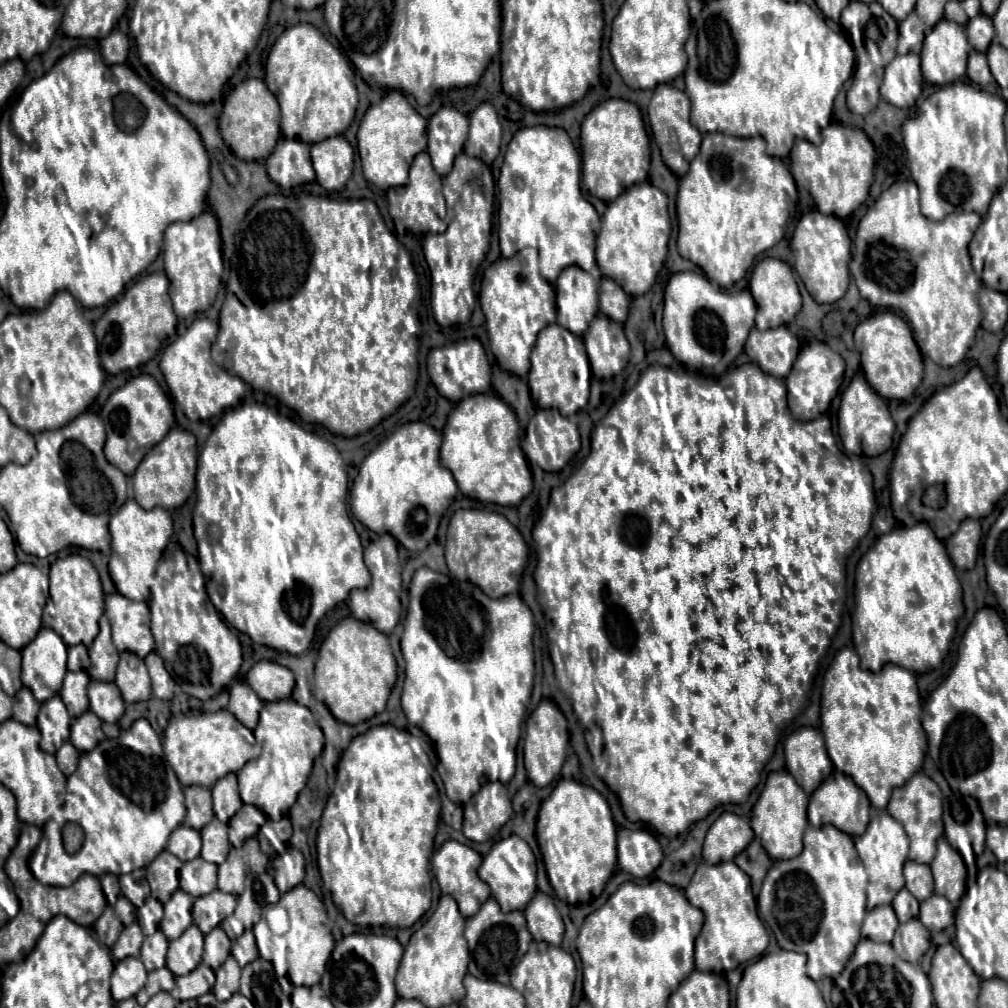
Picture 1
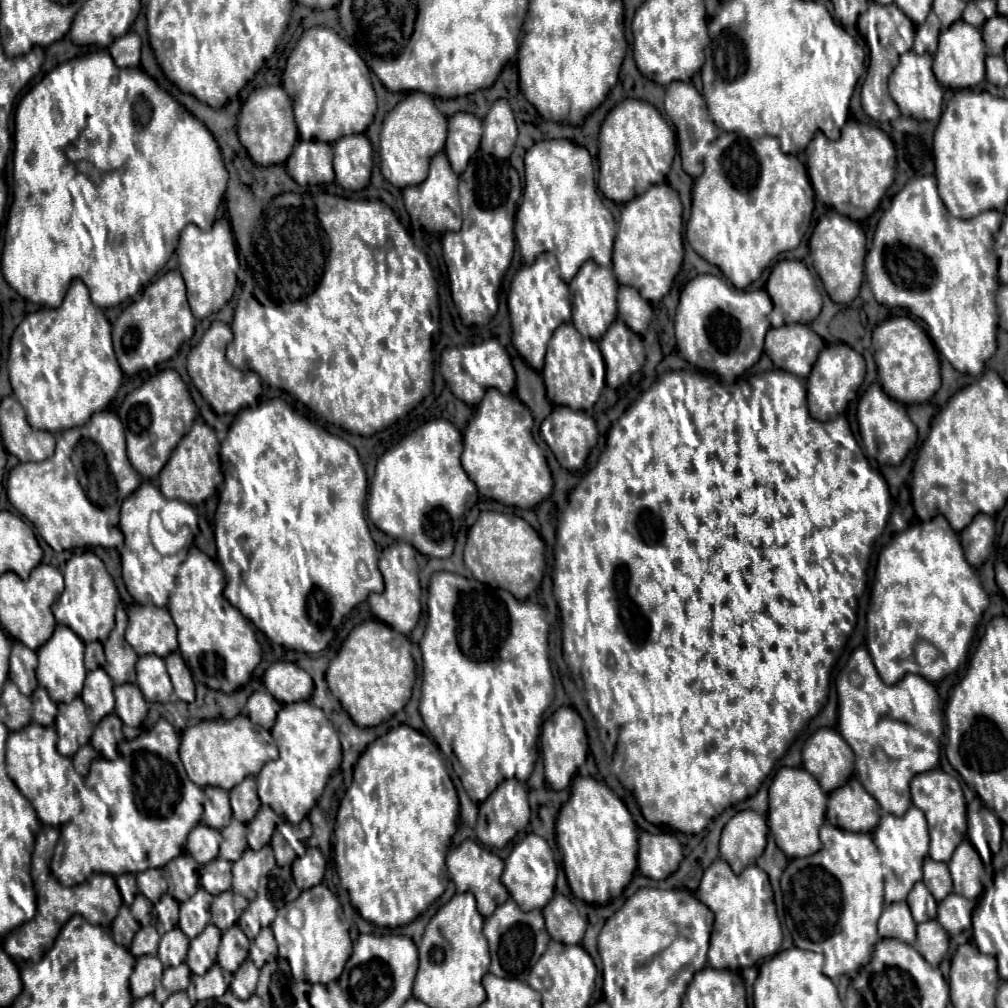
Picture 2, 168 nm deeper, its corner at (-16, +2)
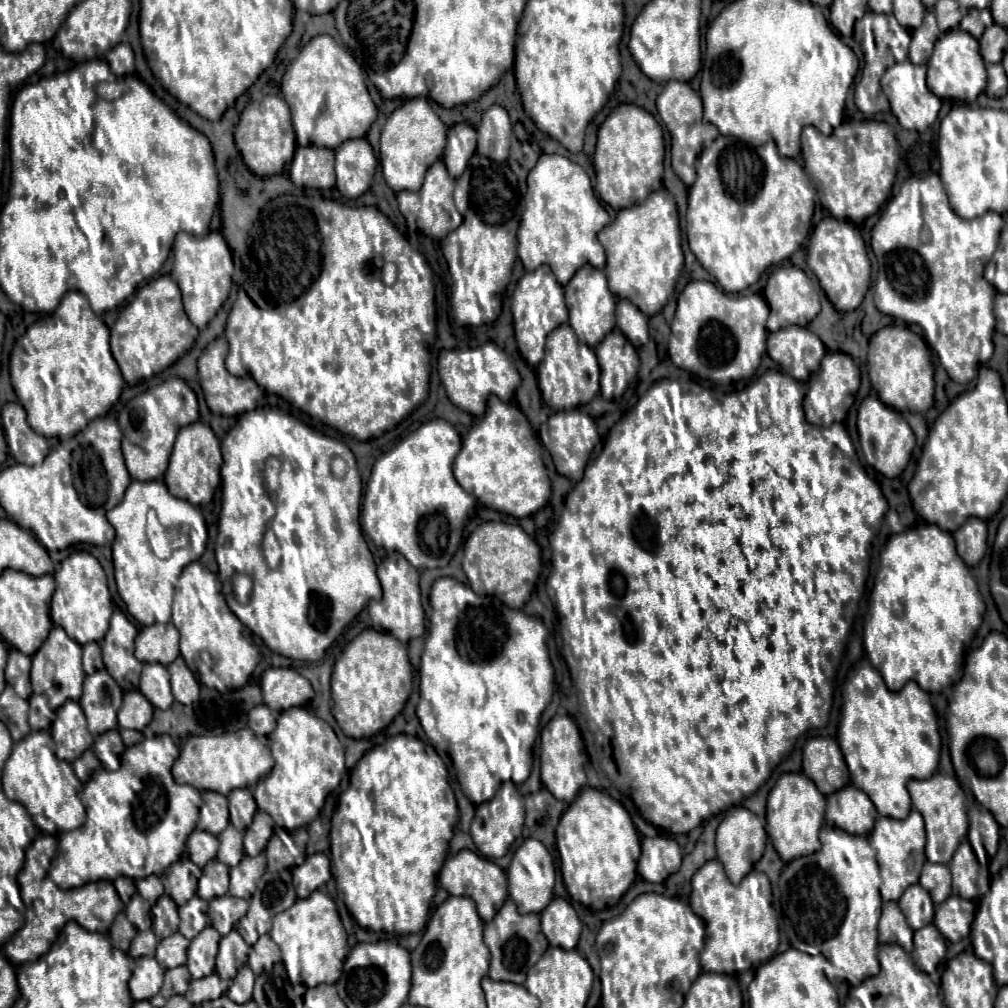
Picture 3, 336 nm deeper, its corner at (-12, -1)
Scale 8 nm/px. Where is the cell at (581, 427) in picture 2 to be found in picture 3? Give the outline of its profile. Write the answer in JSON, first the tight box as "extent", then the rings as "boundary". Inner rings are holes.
{"extent":[539,410,600,482],"boundary":[[[568,410],[568,412],[556,412],[548,418],[547,423],[543,424],[539,429],[540,439],[545,448],[552,454],[552,460],[556,470],[570,478],[572,482],[582,480],[584,474],[584,466],[590,458],[590,452],[594,448],[594,444],[600,440],[596,424],[592,420],[592,416],[588,416],[582,410]]]}

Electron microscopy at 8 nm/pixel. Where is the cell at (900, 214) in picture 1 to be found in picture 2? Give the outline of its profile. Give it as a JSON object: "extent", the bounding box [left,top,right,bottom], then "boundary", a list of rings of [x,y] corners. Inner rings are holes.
{"extent":[866,175,1002,375],"boundary":[[[926,175],[926,177],[912,177],[904,189],[894,197],[890,209],[882,215],[882,219],[878,221],[878,227],[876,227],[876,233],[874,233],[874,239],[872,239],[872,247],[866,255],[866,279],[872,287],[872,293],[876,297],[878,303],[882,303],[887,307],[900,307],[900,309],[906,309],[910,311],[910,316],[922,319],[928,327],[928,335],[932,343],[936,346],[936,349],[940,352],[954,369],[958,369],[960,373],[970,373],[970,375],[978,375],[982,369],[984,369],[984,361],[992,357],[992,353],[996,351],[996,329],[998,329],[998,311],[996,311],[996,303],[994,303],[994,297],[996,297],[996,289],[998,289],[998,261],[996,261],[996,255],[994,255],[993,235],[998,231],[1002,223],[1002,213],[998,211],[984,211],[972,219],[958,219],[954,215],[950,215],[944,207],[944,203],[940,201],[938,197],[938,189],[936,189],[936,177],[934,175]]]}

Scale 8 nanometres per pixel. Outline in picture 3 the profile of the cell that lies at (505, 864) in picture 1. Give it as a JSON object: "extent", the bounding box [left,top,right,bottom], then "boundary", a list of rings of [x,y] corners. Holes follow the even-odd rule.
{"extent":[506,838,556,914],"boundary":[[[534,838],[524,840],[524,844],[516,850],[506,875],[509,898],[516,902],[520,914],[530,914],[530,912],[540,914],[540,910],[544,910],[544,906],[548,906],[548,902],[554,896],[554,876],[556,876],[554,862],[550,852],[540,840],[534,840]]]}

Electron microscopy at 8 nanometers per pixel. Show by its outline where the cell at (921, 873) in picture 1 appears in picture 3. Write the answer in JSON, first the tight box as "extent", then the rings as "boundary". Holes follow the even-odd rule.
{"extent":[920,862,952,904],"boundary":[[[932,862],[924,864],[924,870],[920,874],[920,886],[928,890],[934,904],[940,904],[950,896],[950,884],[952,878],[948,874],[946,864],[932,864]]]}

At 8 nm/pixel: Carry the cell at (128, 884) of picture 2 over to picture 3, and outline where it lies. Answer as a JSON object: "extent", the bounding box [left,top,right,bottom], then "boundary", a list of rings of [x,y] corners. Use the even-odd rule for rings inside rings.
{"extent":[114,876,136,904],"boundary":[[[120,876],[120,878],[114,880],[114,886],[116,886],[116,890],[118,890],[118,894],[120,894],[120,898],[122,898],[124,904],[128,904],[130,898],[136,894],[136,884],[134,884],[132,878]]]}

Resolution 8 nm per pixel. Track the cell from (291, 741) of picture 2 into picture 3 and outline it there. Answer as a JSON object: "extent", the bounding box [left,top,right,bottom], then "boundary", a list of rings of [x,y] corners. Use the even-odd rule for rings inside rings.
{"extent":[254,708,346,830],"boundary":[[[306,708],[284,710],[278,716],[276,730],[268,738],[276,764],[254,789],[257,808],[268,812],[280,828],[296,830],[308,826],[320,814],[328,792],[340,784],[342,772],[346,770],[344,748],[330,724]]]}

